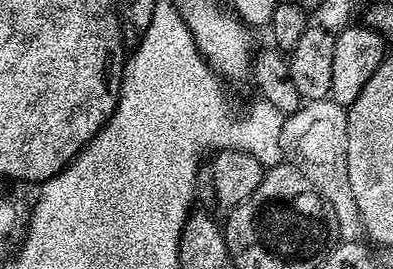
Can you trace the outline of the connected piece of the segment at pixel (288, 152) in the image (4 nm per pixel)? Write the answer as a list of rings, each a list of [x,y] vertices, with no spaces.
[[[312,99],[303,102],[295,112],[287,114],[280,129],[280,145],[285,162],[291,167],[297,167],[300,173],[308,177],[308,181],[320,193],[320,197],[330,206],[334,215],[334,224],[338,227],[338,239],[342,241],[358,241],[363,238],[362,218],[356,205],[356,197],[352,197],[352,185],[348,182],[348,117],[347,108],[336,100]]]

